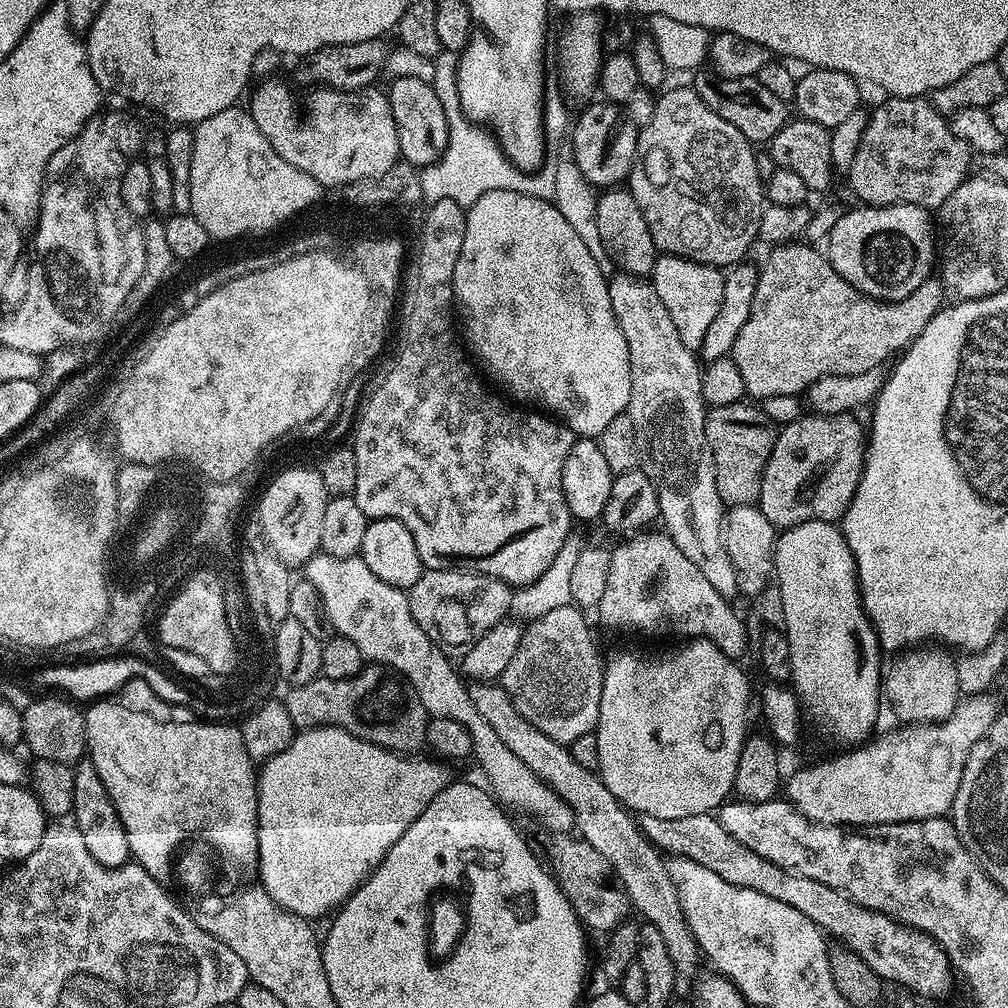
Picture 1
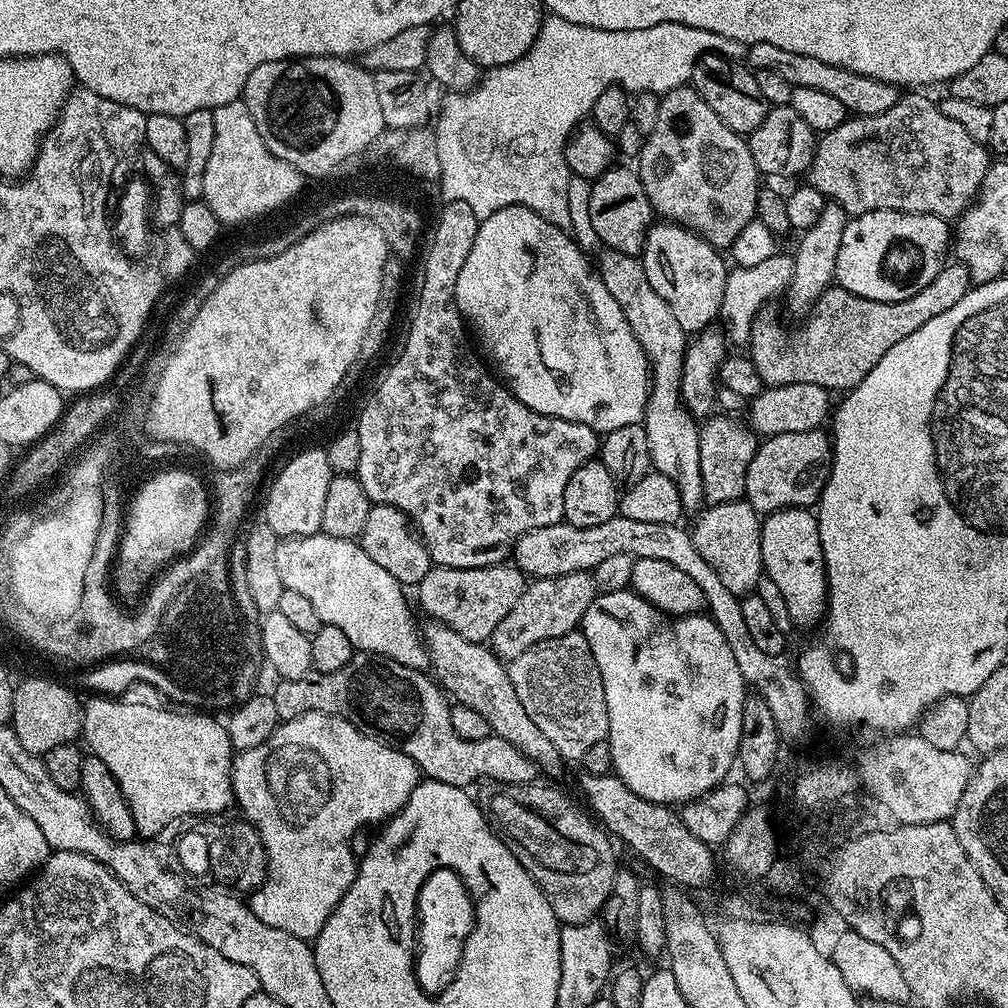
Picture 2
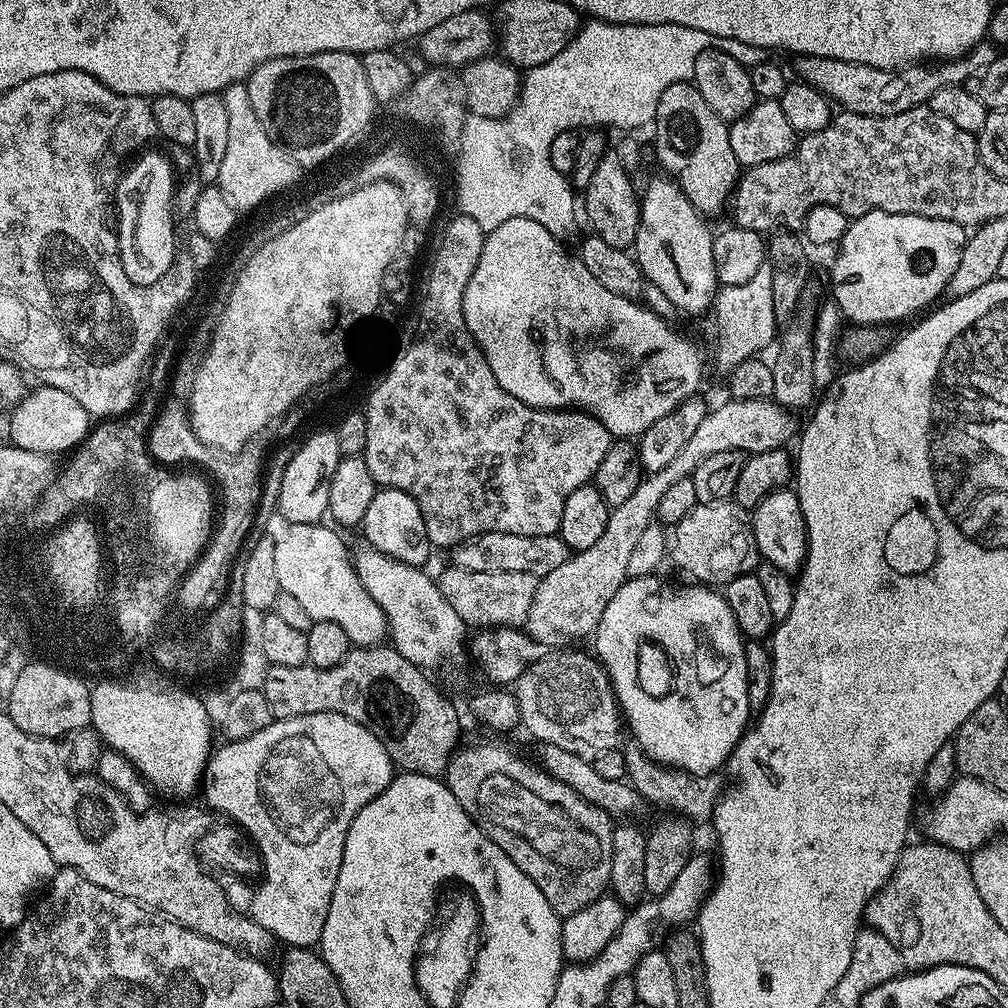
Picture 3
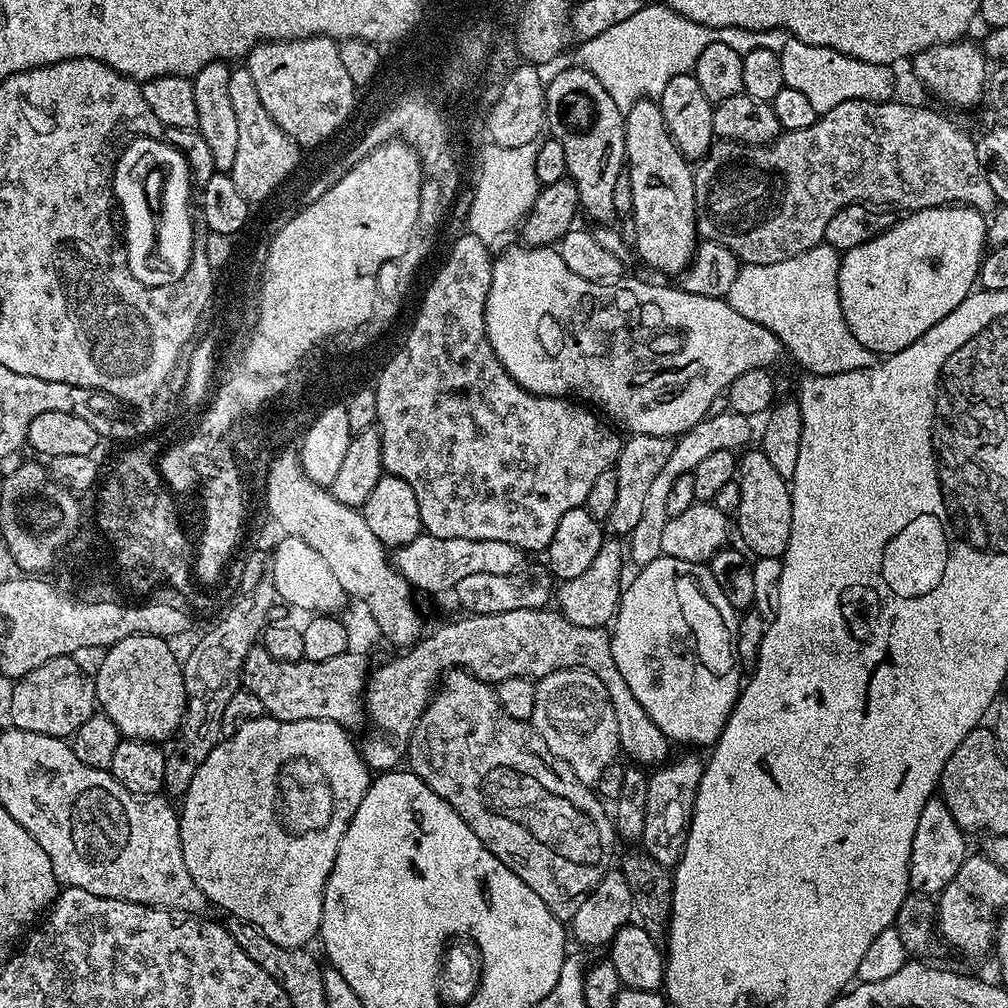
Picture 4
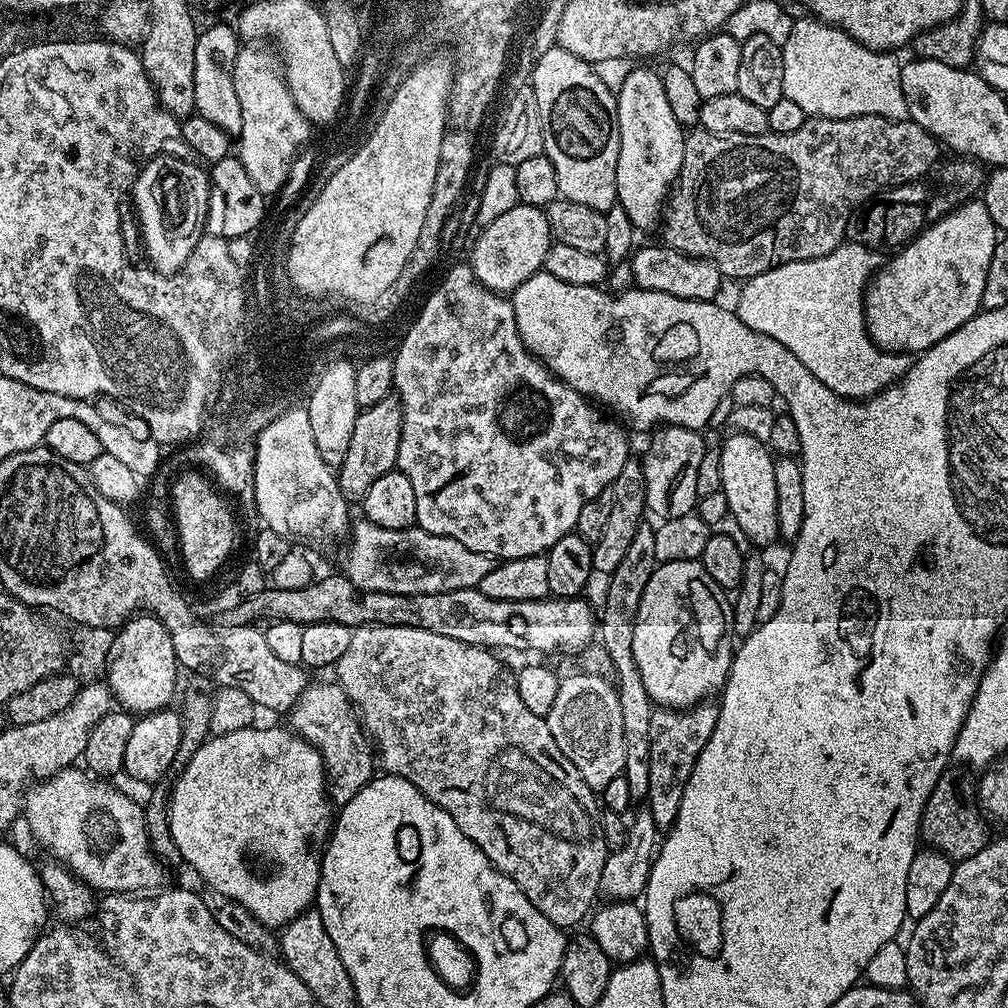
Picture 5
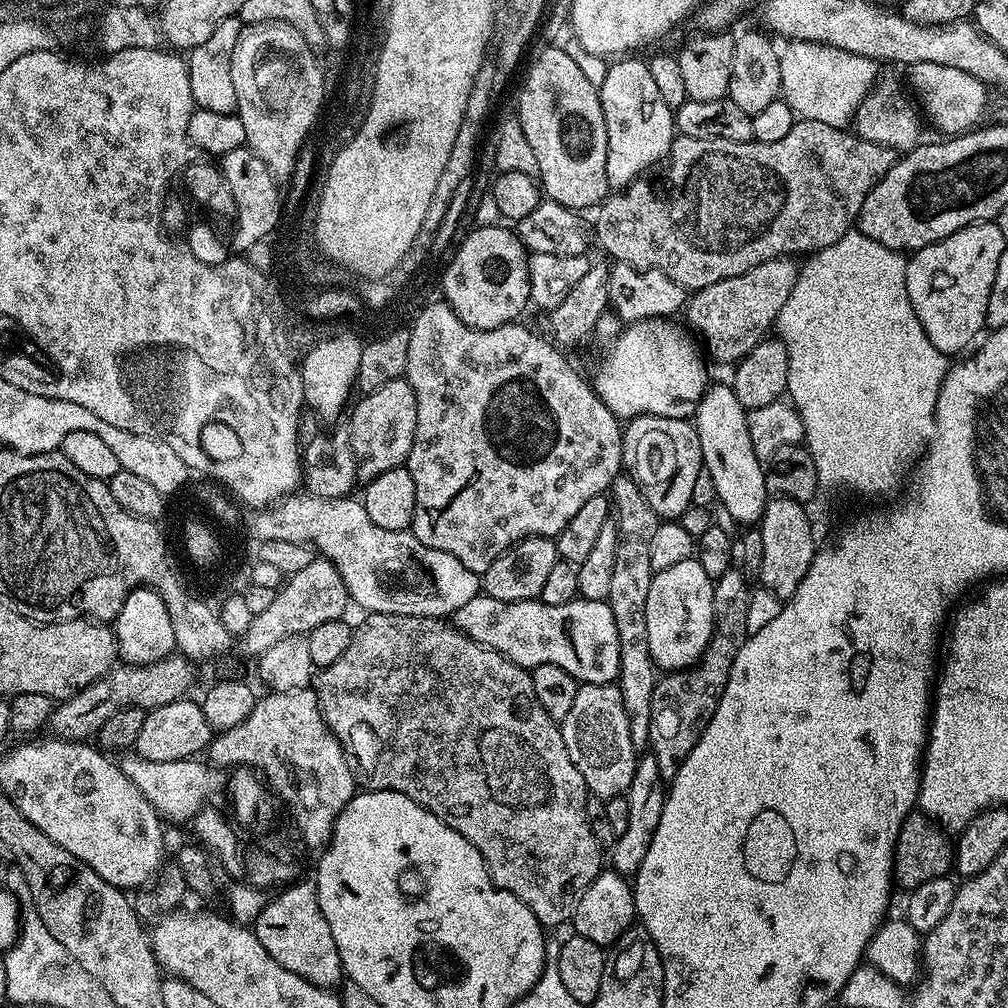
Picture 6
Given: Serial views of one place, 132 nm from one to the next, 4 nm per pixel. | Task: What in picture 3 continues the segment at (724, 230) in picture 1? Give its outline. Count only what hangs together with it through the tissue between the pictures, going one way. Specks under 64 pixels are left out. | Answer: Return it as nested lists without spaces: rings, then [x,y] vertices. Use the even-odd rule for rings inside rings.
[[[685,82],[666,86],[662,98],[658,98],[655,128],[655,163],[665,168],[661,169],[676,181],[701,216],[713,218],[723,208],[725,211],[732,193],[736,191],[736,181],[742,175],[742,165],[738,158],[734,158],[728,124],[714,114],[710,106],[706,106],[706,98],[698,94],[695,84]]]

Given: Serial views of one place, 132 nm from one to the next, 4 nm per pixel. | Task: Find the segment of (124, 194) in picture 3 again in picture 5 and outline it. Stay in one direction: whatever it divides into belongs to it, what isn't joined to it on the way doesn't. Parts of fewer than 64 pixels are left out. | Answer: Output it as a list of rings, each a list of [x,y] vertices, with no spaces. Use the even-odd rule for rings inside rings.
[[[156,156],[154,159],[149,160],[147,164],[141,168],[138,178],[133,182],[130,189],[130,200],[136,203],[136,216],[140,219],[140,232],[144,235],[144,248],[148,251],[147,263],[151,267],[155,268],[157,272],[165,274],[171,274],[179,272],[180,267],[190,258],[190,254],[198,246],[198,242],[203,240],[205,233],[205,224],[207,222],[207,210],[208,210],[208,196],[210,189],[210,176],[207,171],[204,172],[199,168],[199,163],[193,162],[192,160],[179,160],[176,156]]]

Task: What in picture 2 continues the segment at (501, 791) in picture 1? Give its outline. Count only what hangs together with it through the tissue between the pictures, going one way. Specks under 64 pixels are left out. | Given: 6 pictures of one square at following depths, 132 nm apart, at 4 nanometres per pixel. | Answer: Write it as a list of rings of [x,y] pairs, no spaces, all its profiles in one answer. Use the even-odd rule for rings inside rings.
[[[324,533],[308,536],[283,537],[277,549],[277,569],[284,588],[305,595],[318,612],[321,623],[337,626],[344,630],[355,651],[377,656],[385,656],[401,662],[410,669],[427,671],[430,666],[428,651],[425,650],[419,625],[414,620],[410,606],[404,596],[403,585],[387,573],[374,558],[366,554],[357,541],[330,538]]]

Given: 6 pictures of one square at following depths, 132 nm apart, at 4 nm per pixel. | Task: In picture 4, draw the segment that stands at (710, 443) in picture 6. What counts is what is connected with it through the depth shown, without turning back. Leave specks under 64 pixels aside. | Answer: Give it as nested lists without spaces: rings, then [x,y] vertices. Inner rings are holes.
[[[748,450],[738,460],[738,483],[740,501],[734,514],[734,524],[740,527],[740,536],[745,544],[743,547],[756,558],[783,557],[792,533],[792,490],[789,481],[774,470],[774,465],[764,452]]]

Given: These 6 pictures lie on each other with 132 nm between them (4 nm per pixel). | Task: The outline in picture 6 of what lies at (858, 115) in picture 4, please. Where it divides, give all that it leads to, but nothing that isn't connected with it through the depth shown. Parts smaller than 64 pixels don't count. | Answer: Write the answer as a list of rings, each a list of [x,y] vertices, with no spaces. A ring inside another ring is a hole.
[[[797,119],[796,125],[786,134],[786,138],[778,142],[758,142],[747,140],[746,142],[734,142],[726,138],[690,138],[677,135],[672,141],[672,148],[668,151],[666,165],[668,173],[664,180],[652,184],[651,175],[641,174],[636,179],[619,190],[605,196],[604,201],[595,209],[596,215],[596,240],[609,252],[607,255],[613,261],[621,264],[630,264],[635,268],[658,268],[670,274],[686,290],[705,288],[714,282],[722,282],[726,278],[734,278],[746,270],[750,270],[756,264],[767,260],[777,260],[780,256],[795,257],[795,252],[815,253],[817,250],[838,242],[838,238],[845,236],[857,223],[862,202],[866,202],[866,194],[875,184],[891,170],[894,163],[894,152],[885,144],[875,144],[870,140],[863,140],[859,134],[844,128],[835,128],[826,122]]]

